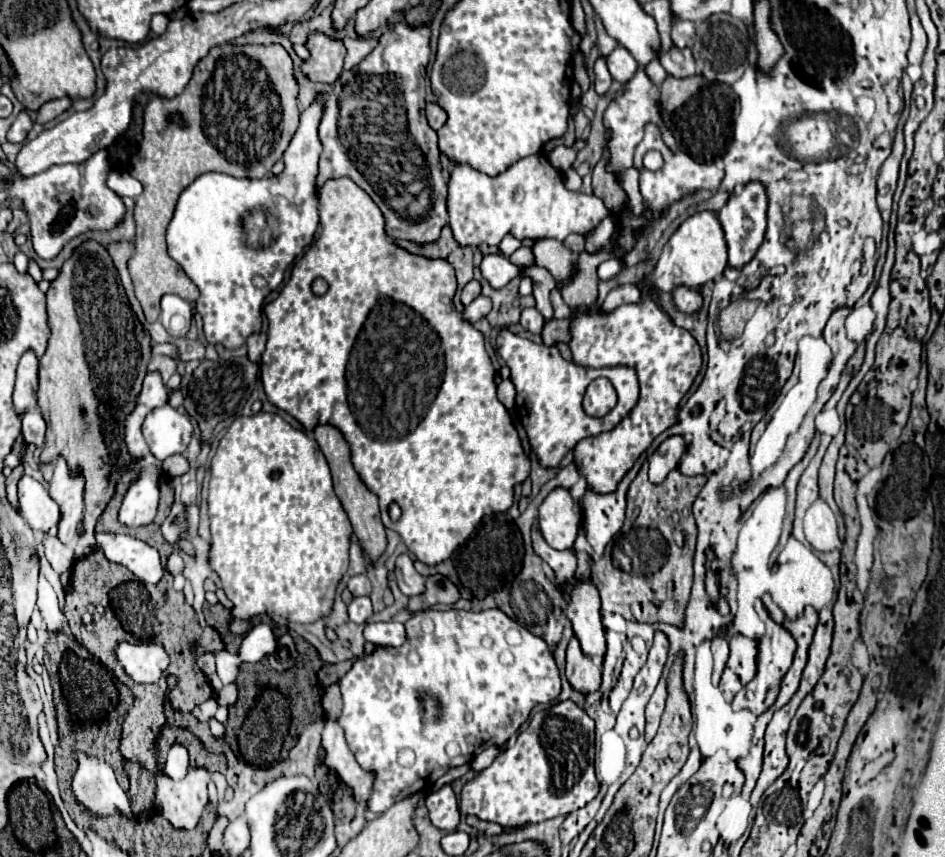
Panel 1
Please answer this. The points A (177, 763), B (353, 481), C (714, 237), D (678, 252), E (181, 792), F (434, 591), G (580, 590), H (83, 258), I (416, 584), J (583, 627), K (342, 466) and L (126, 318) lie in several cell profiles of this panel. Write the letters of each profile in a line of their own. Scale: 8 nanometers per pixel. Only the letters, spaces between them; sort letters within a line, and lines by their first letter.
A
B K
C D
E
F
G J
H L
I

